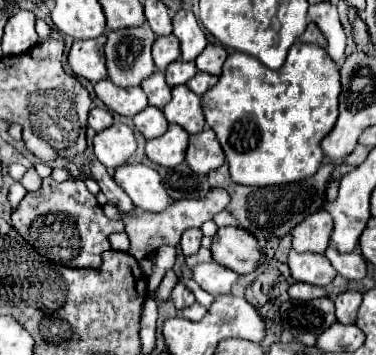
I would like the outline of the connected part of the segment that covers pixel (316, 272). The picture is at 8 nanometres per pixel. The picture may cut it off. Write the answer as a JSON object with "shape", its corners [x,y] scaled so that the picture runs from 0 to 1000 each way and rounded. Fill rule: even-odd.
{"shape":[[[785,704],[769,710],[769,755],[790,794],[832,800],[832,806],[875,806],[886,783],[896,777],[880,738],[864,727],[864,715],[795,715]]]}

